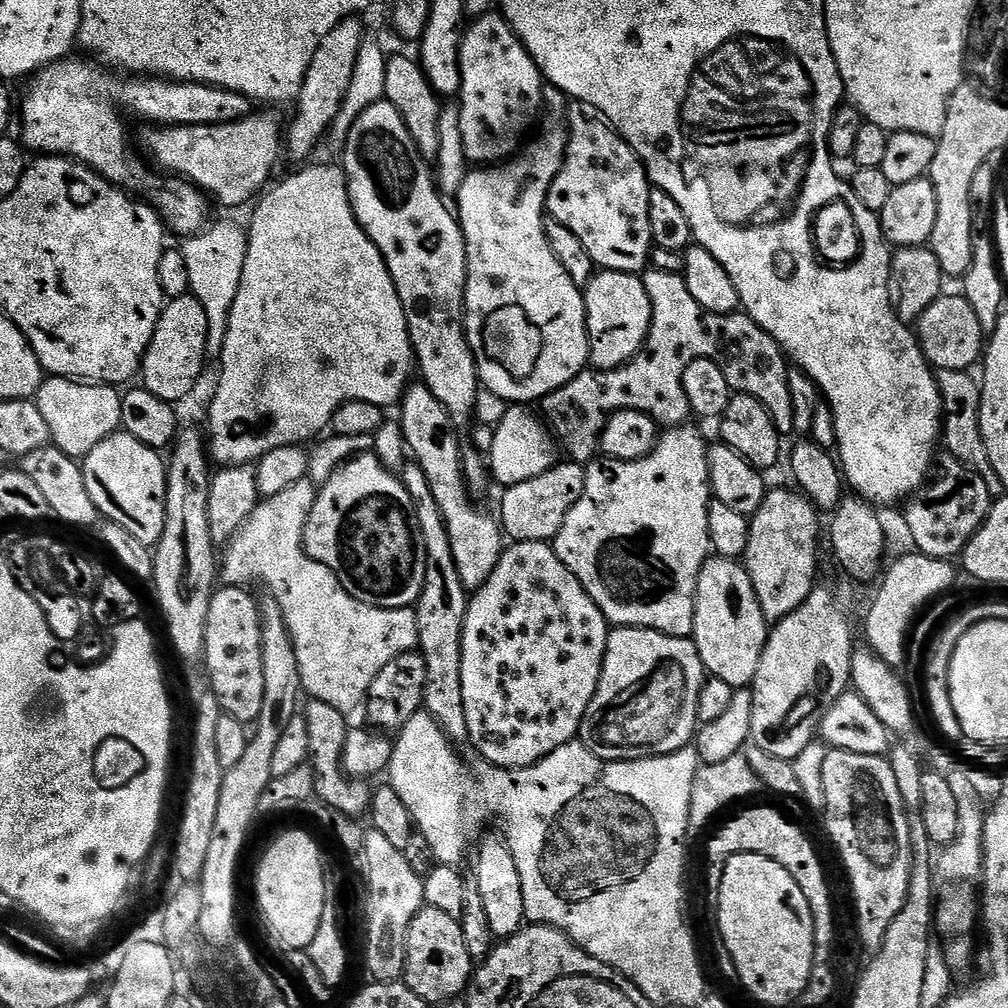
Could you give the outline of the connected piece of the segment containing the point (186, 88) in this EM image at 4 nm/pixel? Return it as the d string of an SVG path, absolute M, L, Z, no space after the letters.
M65 58L40 69L31 77L32 85L20 108L24 127L22 144L29 153L66 156L89 168L113 186L132 190L142 172L134 157L128 156L128 132L120 108L156 126L175 124L229 124L249 115L248 97L210 84L173 82L167 78L128 78L123 84L103 67L84 60Z

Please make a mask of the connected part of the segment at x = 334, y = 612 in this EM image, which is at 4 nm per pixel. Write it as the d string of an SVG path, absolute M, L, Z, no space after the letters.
M306 478L302 482L294 482L294 486L282 490L282 494L261 499L238 531L228 540L222 552L218 576L228 586L243 585L243 580L261 580L268 587L267 595L276 600L280 607L292 639L301 689L305 693L309 692L307 695L311 699L326 702L348 714L351 713L351 708L356 708L359 704L361 707L365 703L370 682L383 666L398 654L413 651L417 647L418 634L414 630L396 632L397 609L375 608L358 602L358 598L351 596L341 586L340 579L330 569L310 558L305 552L304 527L316 501L317 491L317 485Z

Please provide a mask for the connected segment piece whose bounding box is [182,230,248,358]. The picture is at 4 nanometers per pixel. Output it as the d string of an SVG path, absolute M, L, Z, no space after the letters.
M201 230L183 241L182 251L186 258L186 274L190 276L189 293L198 302L202 302L202 310L206 310L208 323L208 351L212 358L219 357L226 330L230 310L234 306L234 298L238 294L238 286L242 282L242 270L246 266L248 253L248 237L240 232L207 232Z

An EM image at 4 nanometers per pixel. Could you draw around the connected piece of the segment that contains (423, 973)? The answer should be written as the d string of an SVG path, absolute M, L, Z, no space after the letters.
M427 906L421 908L410 922L406 934L403 983L429 1006L439 1006L442 1002L465 995L473 971L474 962L470 958L470 950L466 950L466 938L462 938L459 919L442 910Z

